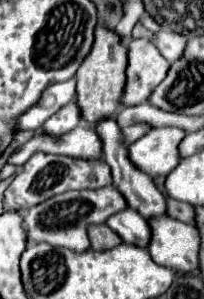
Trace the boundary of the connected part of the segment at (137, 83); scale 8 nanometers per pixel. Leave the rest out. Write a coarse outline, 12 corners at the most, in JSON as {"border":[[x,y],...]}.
{"border":[[152,40],[128,42],[124,106],[142,104],[170,62]]}

